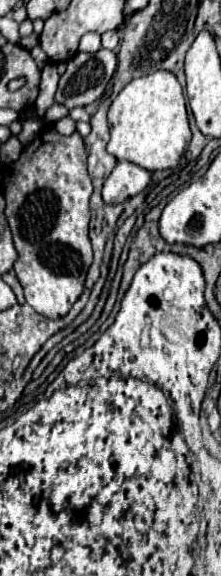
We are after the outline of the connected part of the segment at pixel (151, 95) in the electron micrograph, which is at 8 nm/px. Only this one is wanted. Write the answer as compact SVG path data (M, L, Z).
M168 70L134 78L110 104L108 152L118 160L128 160L150 172L178 166L192 138L186 103L183 87Z

